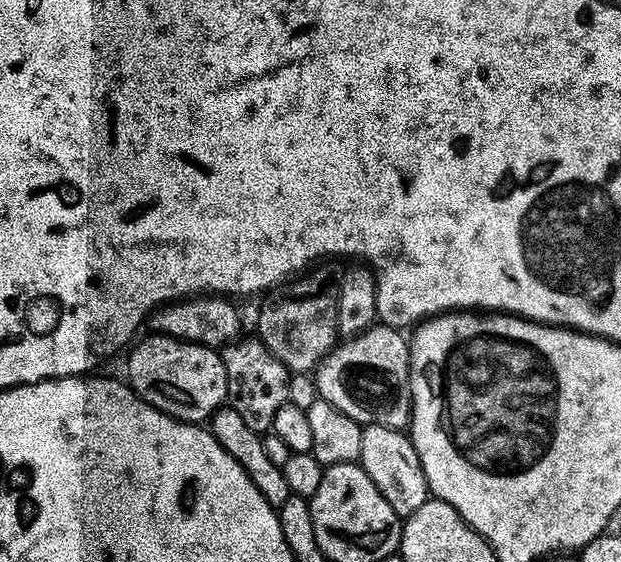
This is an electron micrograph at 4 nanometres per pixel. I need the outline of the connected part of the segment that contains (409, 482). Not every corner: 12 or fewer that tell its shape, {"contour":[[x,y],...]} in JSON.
{"contour":[[368,425],[361,469],[402,518],[431,498],[405,432]]}

